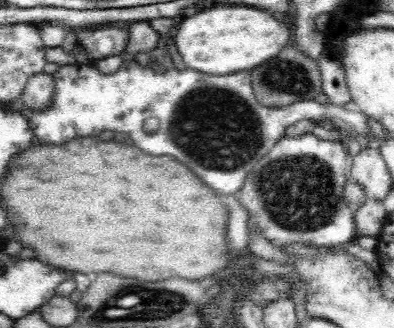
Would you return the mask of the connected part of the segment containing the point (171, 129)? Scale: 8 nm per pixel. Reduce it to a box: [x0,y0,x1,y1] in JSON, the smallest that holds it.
[18,59,368,196]

